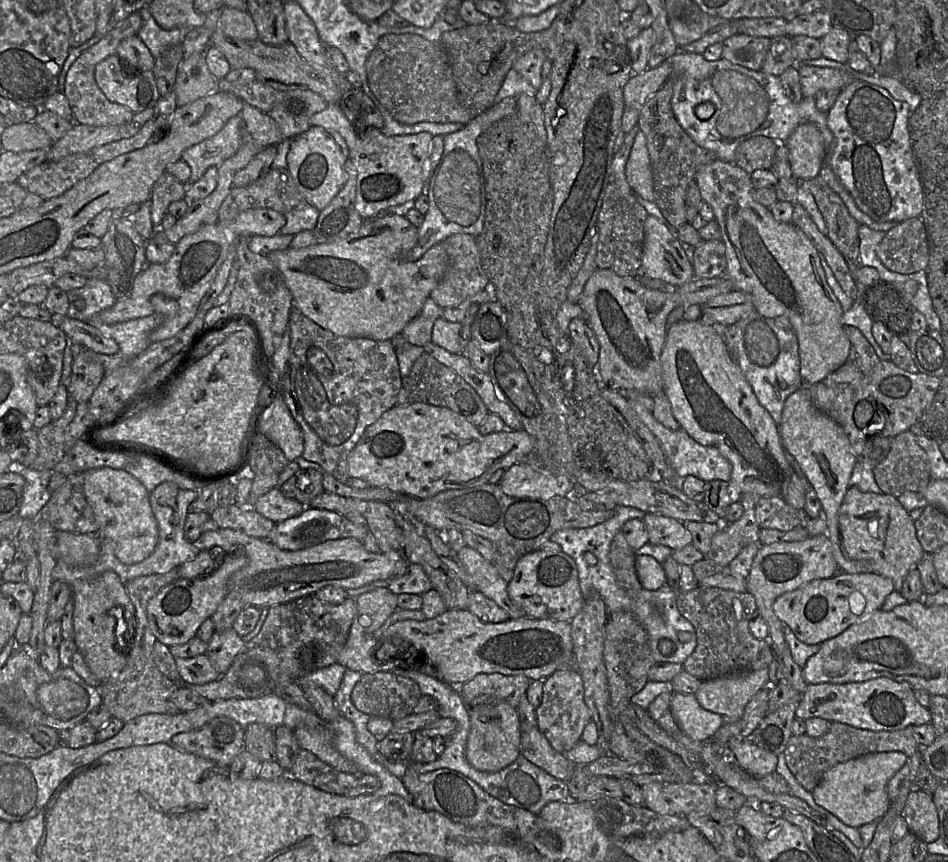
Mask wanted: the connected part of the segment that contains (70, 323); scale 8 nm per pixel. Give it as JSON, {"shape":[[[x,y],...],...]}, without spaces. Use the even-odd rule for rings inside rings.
{"shape":[[[52,314],[50,322],[62,330],[73,343],[84,349],[104,355],[115,355],[119,351],[113,339],[104,337],[96,327],[87,322],[57,314]]]}

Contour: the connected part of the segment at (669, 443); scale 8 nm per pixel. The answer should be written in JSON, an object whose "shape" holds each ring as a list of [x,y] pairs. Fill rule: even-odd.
{"shape":[[[631,392],[622,393],[626,396],[628,403],[639,419],[657,438],[664,452],[665,458],[680,479],[683,479],[688,475],[692,475],[704,482],[719,480],[729,483],[732,473],[731,463],[719,452],[717,448],[700,445],[682,428],[675,431],[666,428],[655,419],[653,413],[649,411],[643,403],[636,399]]]}

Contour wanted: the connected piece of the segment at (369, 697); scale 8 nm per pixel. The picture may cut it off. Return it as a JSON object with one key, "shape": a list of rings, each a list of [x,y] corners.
{"shape":[[[392,672],[364,673],[354,686],[354,706],[369,716],[400,720],[413,713],[422,696],[413,680]]]}

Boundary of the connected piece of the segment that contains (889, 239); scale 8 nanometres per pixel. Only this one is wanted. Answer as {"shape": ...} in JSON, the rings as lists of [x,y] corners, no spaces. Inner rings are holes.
{"shape":[[[908,219],[889,230],[876,253],[890,271],[906,275],[926,271],[929,241],[922,220]]]}

